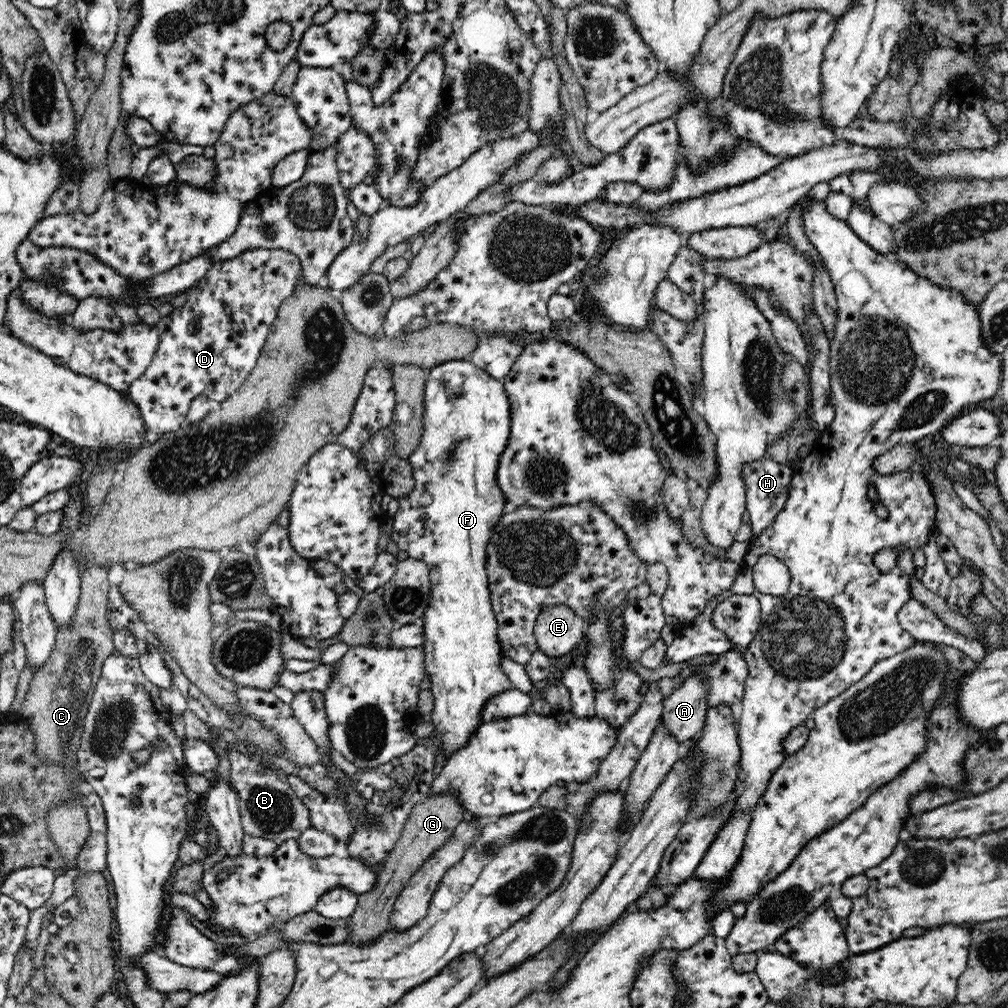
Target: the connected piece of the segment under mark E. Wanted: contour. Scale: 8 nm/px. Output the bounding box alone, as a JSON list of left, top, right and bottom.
[533,605,586,658]

